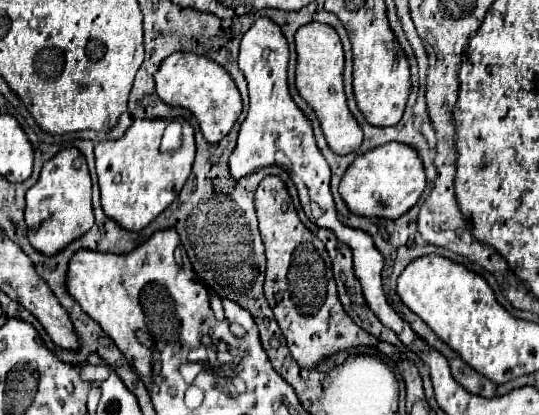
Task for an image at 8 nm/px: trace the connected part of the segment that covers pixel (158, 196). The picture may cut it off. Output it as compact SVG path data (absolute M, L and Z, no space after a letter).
M136 120L122 138L112 142L98 142L94 146L96 172L102 194L102 210L122 228L140 232L168 204L172 204L172 200L178 196L184 182L188 180L196 154L194 128L186 120L180 122L184 132L184 142L182 148L178 150L178 162L168 162L168 158L158 152L160 138L168 124L164 120Z

